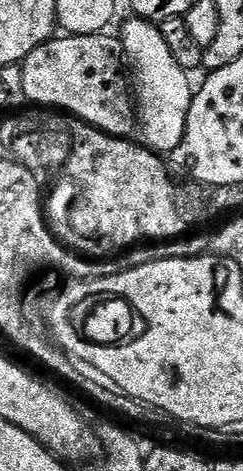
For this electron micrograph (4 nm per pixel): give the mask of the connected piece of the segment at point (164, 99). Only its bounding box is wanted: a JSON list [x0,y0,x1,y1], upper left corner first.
[118,17,194,154]

